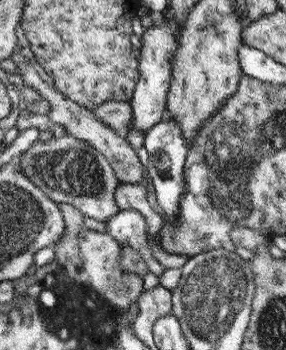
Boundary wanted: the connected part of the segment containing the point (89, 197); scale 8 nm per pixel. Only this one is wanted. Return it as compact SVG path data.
M70 134L61 138L52 137L47 141L37 140L19 156L19 168L54 202L74 205L91 219L105 222L119 213L115 193L120 182L105 155L93 149L87 141L75 139Z

